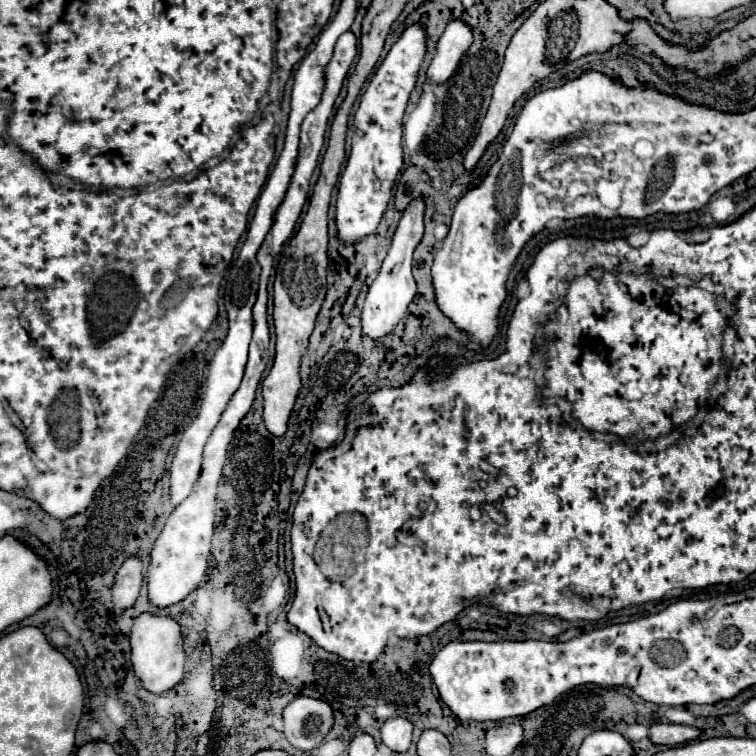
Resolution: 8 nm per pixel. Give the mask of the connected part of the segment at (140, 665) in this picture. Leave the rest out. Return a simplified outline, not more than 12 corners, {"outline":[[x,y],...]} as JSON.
{"outline":[[141,613],[133,671],[147,691],[183,679],[183,633],[175,617]]}

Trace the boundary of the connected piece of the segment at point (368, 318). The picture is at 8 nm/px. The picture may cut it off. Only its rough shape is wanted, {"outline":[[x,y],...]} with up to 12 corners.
{"outline":[[425,199],[403,211],[369,287],[363,333],[381,341],[417,293],[411,265]]}

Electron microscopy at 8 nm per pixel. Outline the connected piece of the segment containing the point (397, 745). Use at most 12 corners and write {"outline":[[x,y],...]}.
{"outline":[[405,717],[387,719],[381,739],[391,751],[407,751],[413,725]]}

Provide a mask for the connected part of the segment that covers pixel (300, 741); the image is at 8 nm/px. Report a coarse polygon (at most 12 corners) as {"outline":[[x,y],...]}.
{"outline":[[297,695],[285,709],[285,737],[315,749],[333,727],[323,699]]}

